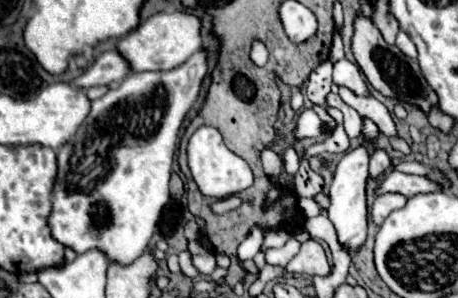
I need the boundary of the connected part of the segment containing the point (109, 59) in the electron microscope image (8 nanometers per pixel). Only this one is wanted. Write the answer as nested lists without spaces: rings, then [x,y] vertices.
[[[113,49],[113,51],[107,51],[107,53],[99,55],[91,67],[87,67],[79,77],[75,77],[71,81],[71,85],[75,85],[75,87],[79,87],[79,89],[85,91],[89,87],[109,85],[109,83],[123,81],[127,75],[129,75],[129,65]]]

